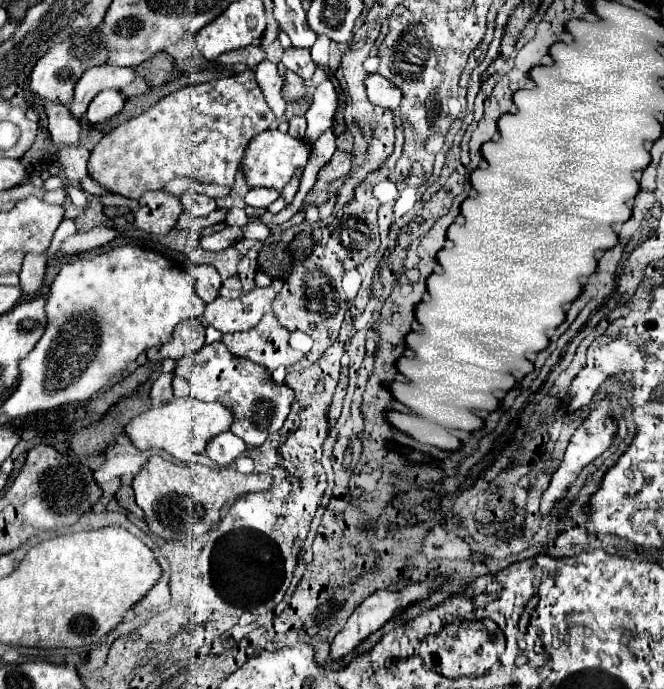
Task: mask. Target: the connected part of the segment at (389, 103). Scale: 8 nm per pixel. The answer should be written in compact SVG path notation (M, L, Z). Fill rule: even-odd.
M372 73L366 77L366 95L370 103L386 109L396 109L400 105L400 89L386 81L384 77Z

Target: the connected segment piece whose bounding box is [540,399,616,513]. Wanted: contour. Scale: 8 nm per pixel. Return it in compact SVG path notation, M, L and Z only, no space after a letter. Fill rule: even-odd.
M604 399L604 401L600 401L600 405L590 413L590 417L576 429L576 433L574 433L574 437L572 437L572 441L570 441L570 445L568 445L568 449L566 449L566 453L564 453L564 459L562 459L558 471L552 475L550 487L548 487L548 489L544 491L544 495L542 495L542 505L540 505L540 511L542 511L542 513L548 513L548 511L552 509L554 501L558 501L558 499L564 495L564 491L566 491L568 485L578 477L578 473L582 471L582 467L588 465L592 459L596 459L596 457L610 445L610 441L614 439L614 435L616 435L616 423L608 417L608 399Z

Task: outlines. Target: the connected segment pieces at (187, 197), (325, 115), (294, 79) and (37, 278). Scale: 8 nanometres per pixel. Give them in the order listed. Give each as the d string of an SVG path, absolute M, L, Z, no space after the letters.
M188 191L182 195L182 205L188 213L196 215L196 217L204 217L204 215L210 215L218 205L212 197L208 195L202 195L202 193L194 193L194 191Z
M324 81L322 85L318 85L312 107L306 111L308 129L306 129L304 141L308 141L308 145L314 145L314 141L320 137L320 133L324 133L332 127L332 117L336 113L336 107L338 107L338 99L336 99L334 85L330 81Z
M286 70L285 81L282 88L282 97L288 105L300 103L302 99L306 99L306 86L304 83L299 83L299 76L293 71Z
M28 253L24 257L22 271L20 271L20 287L24 295L36 295L44 279L46 263L48 263L46 253Z

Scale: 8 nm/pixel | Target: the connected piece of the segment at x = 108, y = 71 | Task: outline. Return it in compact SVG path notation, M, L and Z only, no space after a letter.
M100 65L88 69L82 79L76 83L74 99L68 105L68 111L74 119L82 119L90 101L104 89L122 89L136 77L134 69L128 67L114 67L114 65Z

